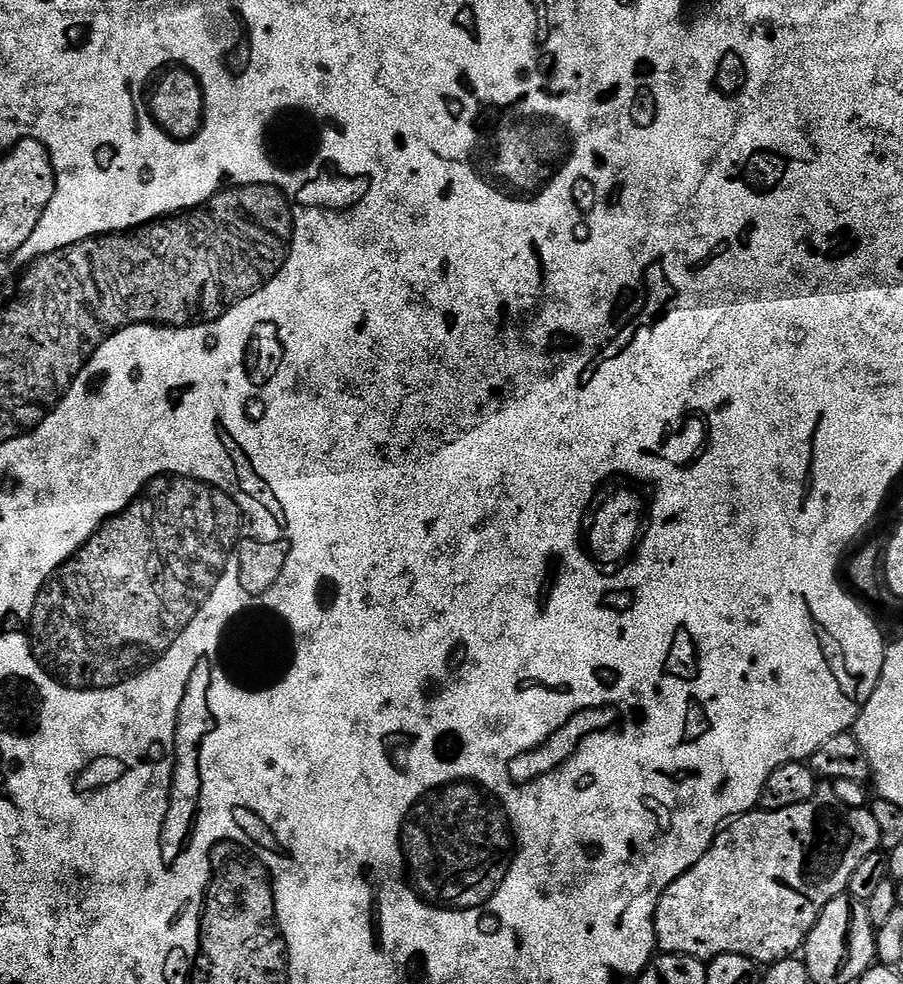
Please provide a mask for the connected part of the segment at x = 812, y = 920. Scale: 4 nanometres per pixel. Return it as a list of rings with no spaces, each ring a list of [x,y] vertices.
[[[817,794],[802,802],[798,806],[786,806],[782,810],[753,810],[748,813],[746,822],[737,818],[727,826],[720,829],[715,840],[708,848],[707,854],[694,865],[682,878],[678,878],[662,894],[662,898],[656,907],[654,918],[654,930],[656,931],[656,947],[661,953],[673,952],[683,956],[692,956],[695,960],[705,962],[718,954],[742,954],[746,958],[755,960],[761,966],[767,966],[785,960],[788,956],[796,956],[803,949],[804,943],[813,926],[818,922],[822,910],[834,898],[845,895],[848,890],[850,878],[854,878],[854,872],[870,854],[874,854],[880,848],[880,835],[878,826],[874,823],[874,814],[867,807],[851,808],[848,804],[839,804],[832,796]]]

